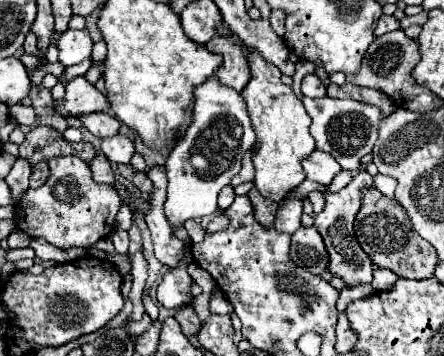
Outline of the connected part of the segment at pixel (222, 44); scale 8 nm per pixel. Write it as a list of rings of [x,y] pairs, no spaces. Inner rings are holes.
[[[213,36],[205,44],[211,52],[223,54],[223,64],[215,72],[221,84],[235,88],[241,92],[247,86],[247,80],[251,80],[251,70],[247,64],[247,46],[239,40],[239,36]]]

